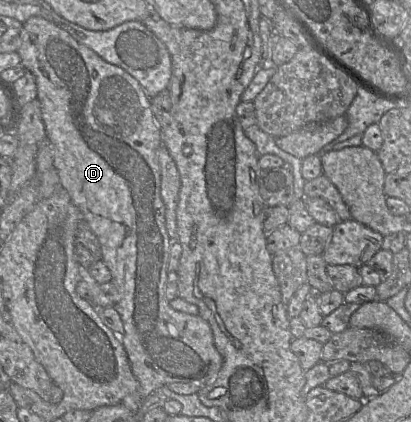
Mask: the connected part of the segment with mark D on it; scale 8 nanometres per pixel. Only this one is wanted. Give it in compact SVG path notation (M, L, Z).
M38 16L30 17L23 23L21 30L21 46L17 50L21 58L21 65L30 71L36 79L37 98L40 102L42 120L45 125L46 137L53 147L53 166L60 178L61 185L68 192L73 204L80 210L82 217L87 221L96 235L102 252L102 260L112 275L112 282L119 292L119 302L114 309L122 320L124 334L121 337L130 366L135 378L141 386L144 396L157 391L170 383L192 383L199 388L213 383L222 366L222 356L214 345L214 337L209 323L199 315L191 315L173 309L166 298L165 292L170 274L168 271L171 238L168 235L165 223L165 206L161 198L161 174L157 152L162 146L161 129L151 109L150 98L140 83L127 71L119 66L106 62L89 47L77 42L67 31L54 23Z

